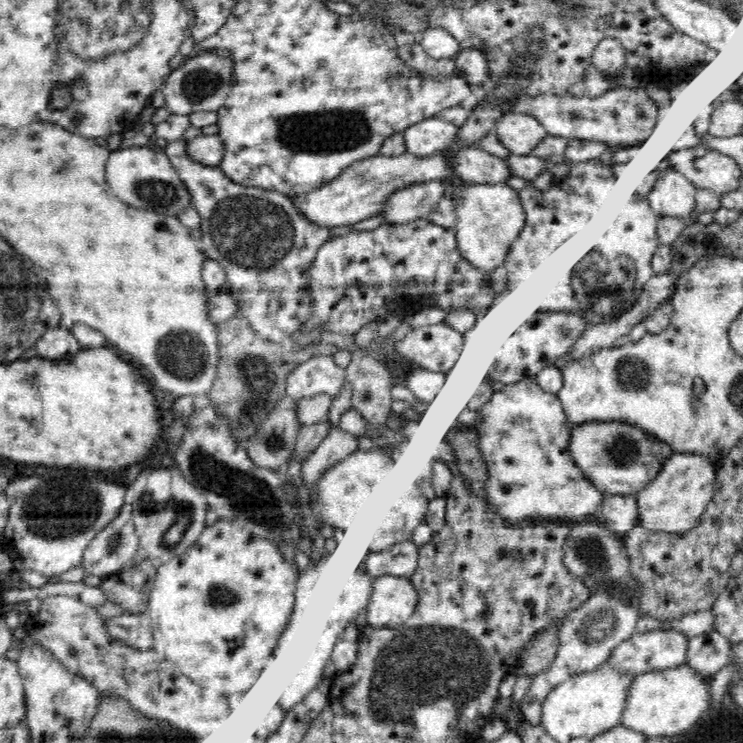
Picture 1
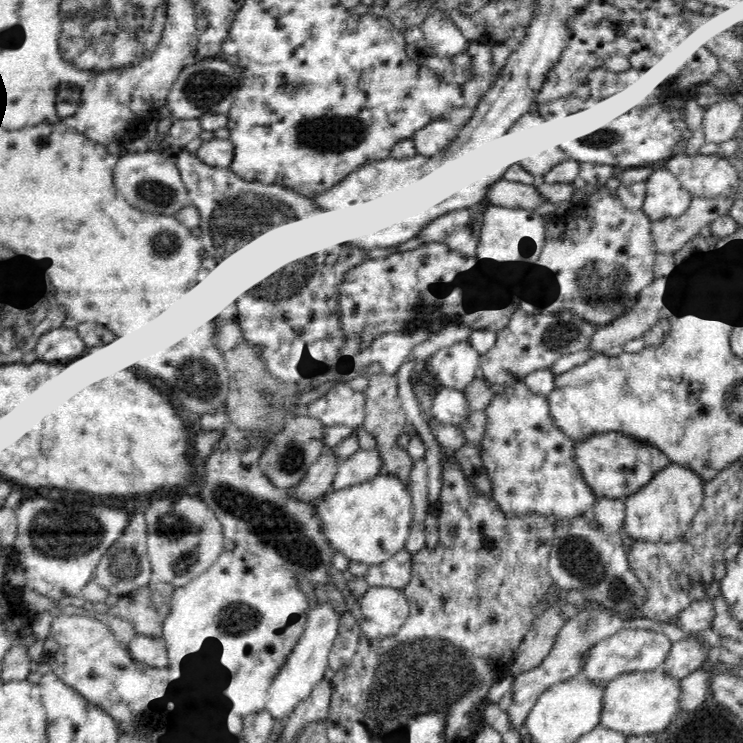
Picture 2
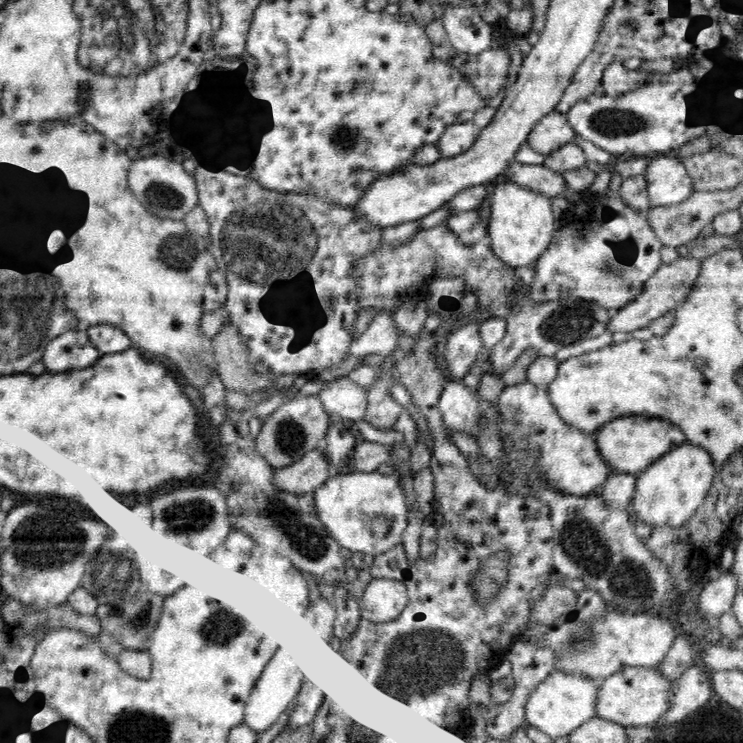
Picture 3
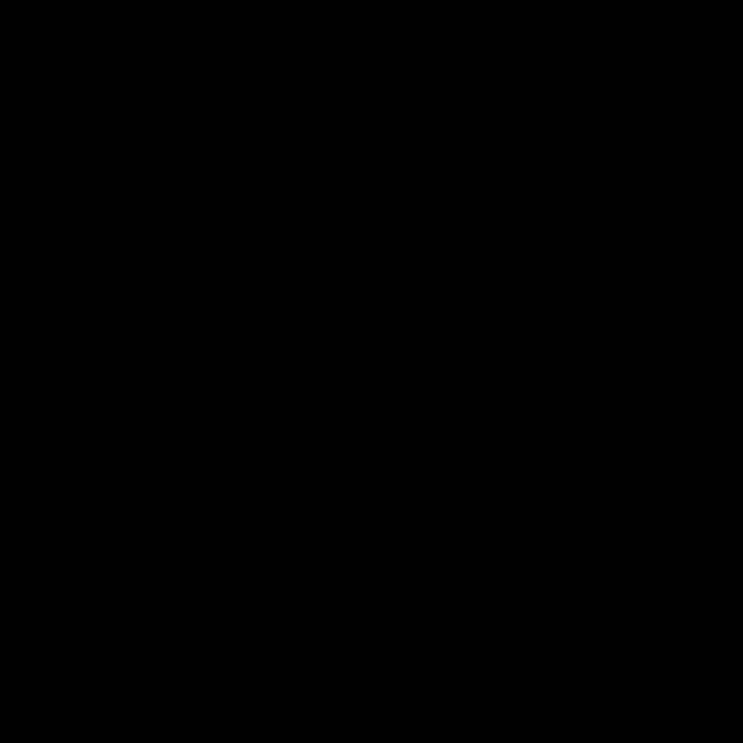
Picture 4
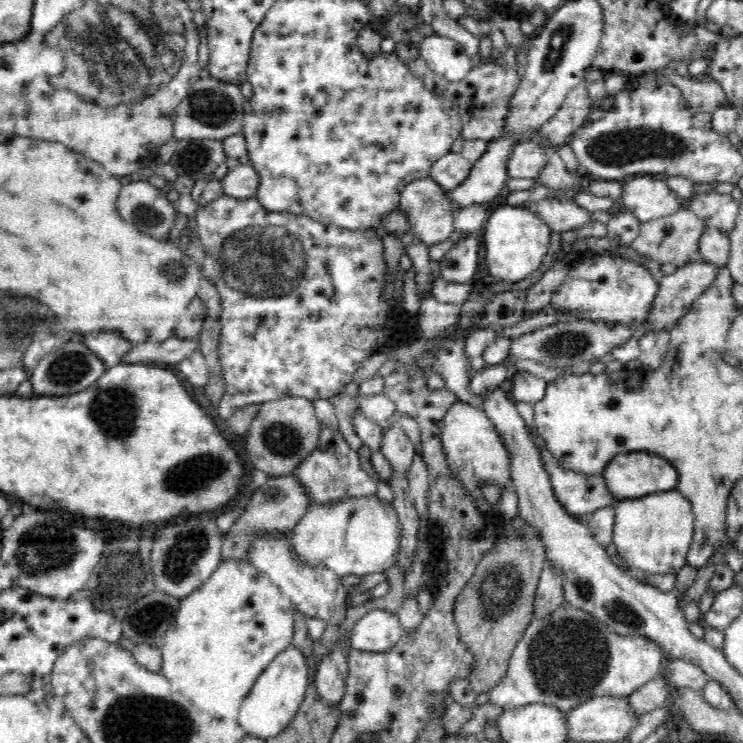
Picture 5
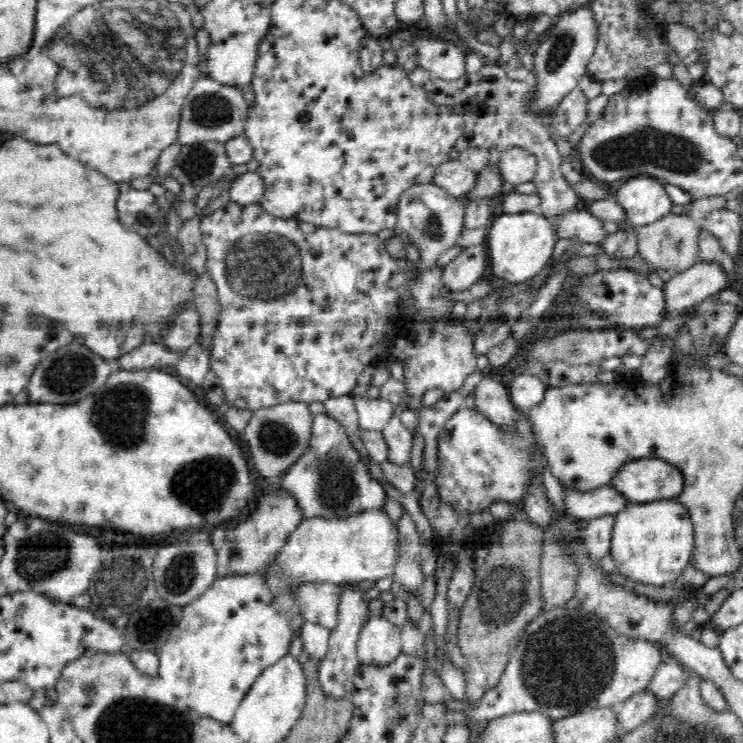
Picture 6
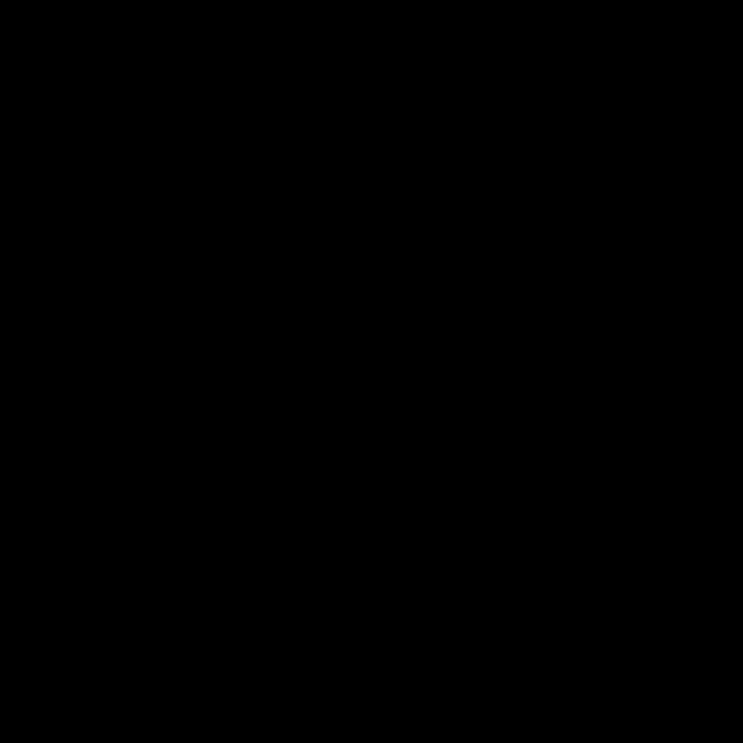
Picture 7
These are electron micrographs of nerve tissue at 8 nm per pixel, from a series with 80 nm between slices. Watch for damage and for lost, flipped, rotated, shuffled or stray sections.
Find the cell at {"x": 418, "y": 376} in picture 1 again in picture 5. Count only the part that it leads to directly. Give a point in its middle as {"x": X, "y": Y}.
{"x": 475, "y": 452}

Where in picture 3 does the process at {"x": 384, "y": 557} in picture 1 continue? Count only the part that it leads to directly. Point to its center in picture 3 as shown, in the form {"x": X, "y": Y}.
{"x": 394, "y": 565}

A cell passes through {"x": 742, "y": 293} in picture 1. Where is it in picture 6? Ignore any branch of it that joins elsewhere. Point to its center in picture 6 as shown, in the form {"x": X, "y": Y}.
{"x": 711, "y": 425}

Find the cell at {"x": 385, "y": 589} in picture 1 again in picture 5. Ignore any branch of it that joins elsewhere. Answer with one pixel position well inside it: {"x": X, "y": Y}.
{"x": 379, "y": 632}

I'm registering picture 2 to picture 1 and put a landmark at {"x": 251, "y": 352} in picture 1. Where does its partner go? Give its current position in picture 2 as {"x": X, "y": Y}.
{"x": 268, "y": 374}

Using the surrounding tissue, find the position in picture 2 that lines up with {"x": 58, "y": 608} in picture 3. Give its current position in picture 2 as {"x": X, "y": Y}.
{"x": 72, "y": 602}

